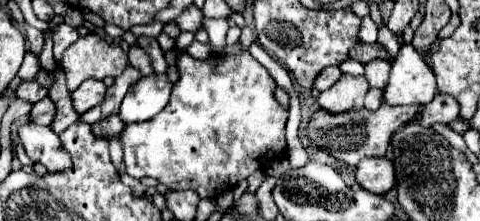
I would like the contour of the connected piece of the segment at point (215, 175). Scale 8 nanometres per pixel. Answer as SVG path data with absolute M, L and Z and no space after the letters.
M248 27L242 29L242 47L244 55L214 55L204 61L190 57L188 53L178 55L178 73L180 79L172 89L168 105L154 117L144 123L126 125L122 131L124 143L124 163L126 173L142 179L154 177L164 183L168 189L192 189L200 199L216 199L220 193L230 191L236 183L244 181L256 169L264 169L270 159L278 157L286 149L284 127L288 111L282 109L274 99L274 79L268 71L248 53L254 35Z

